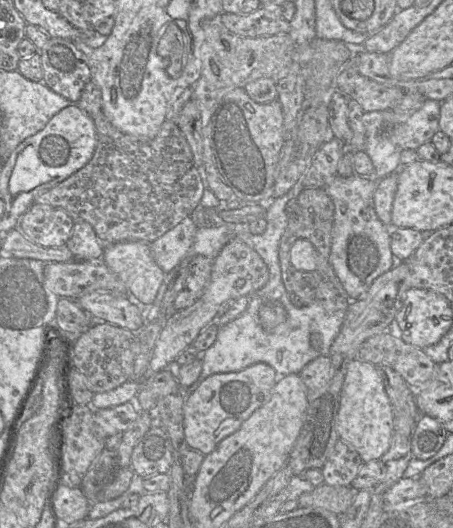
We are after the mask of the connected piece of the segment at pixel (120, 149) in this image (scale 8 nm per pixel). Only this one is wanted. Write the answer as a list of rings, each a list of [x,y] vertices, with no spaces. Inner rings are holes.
[[[103,113],[93,117],[93,120],[96,128],[97,146],[91,160],[83,168],[37,197],[35,203],[62,208],[74,219],[75,222],[85,221],[89,223],[93,227],[100,242],[104,245],[104,251],[106,245],[112,245],[118,242],[143,241],[151,243],[163,236],[169,230],[173,229],[183,219],[191,216],[193,211],[200,205],[200,201],[206,187],[195,165],[191,148],[182,131],[174,122],[166,119],[155,137],[146,138],[131,136],[121,132],[112,125]]]

